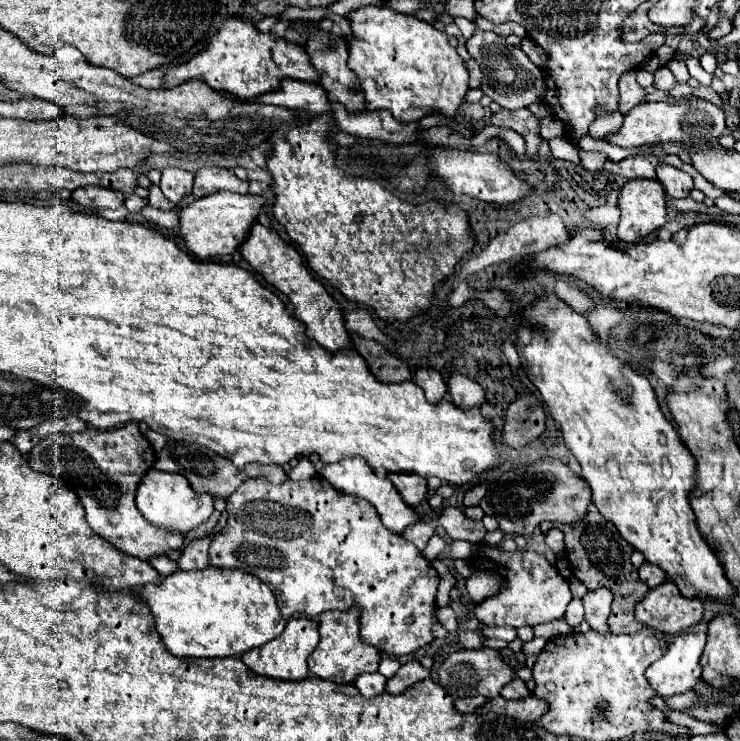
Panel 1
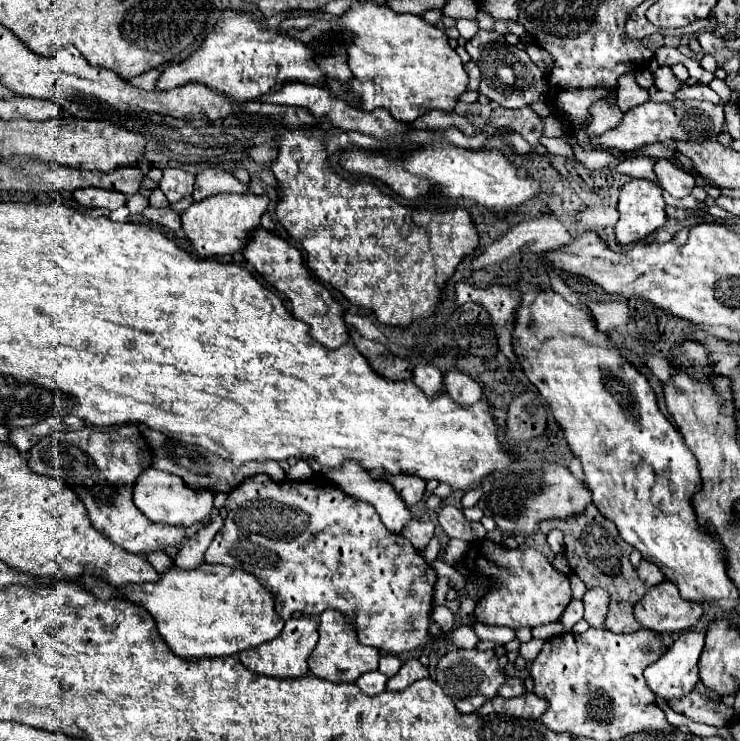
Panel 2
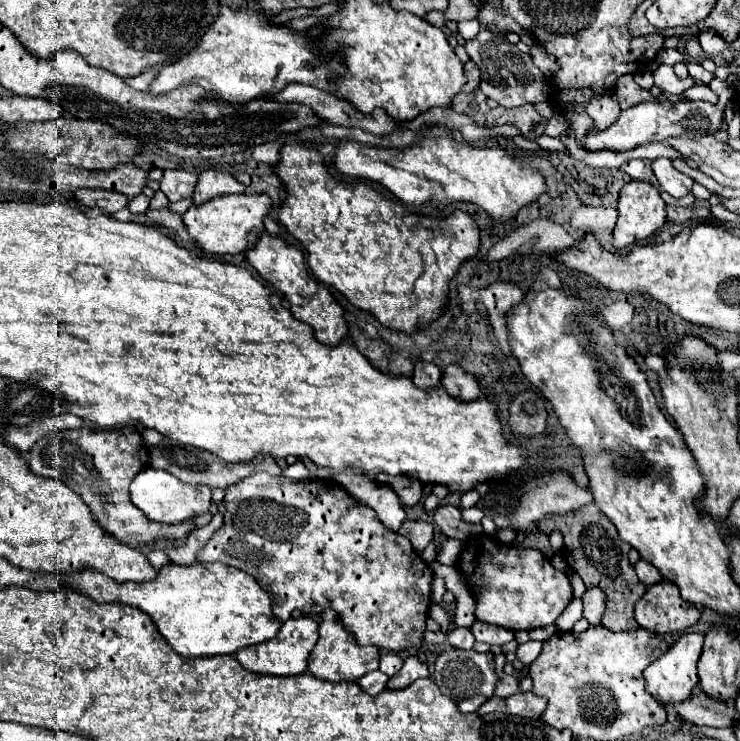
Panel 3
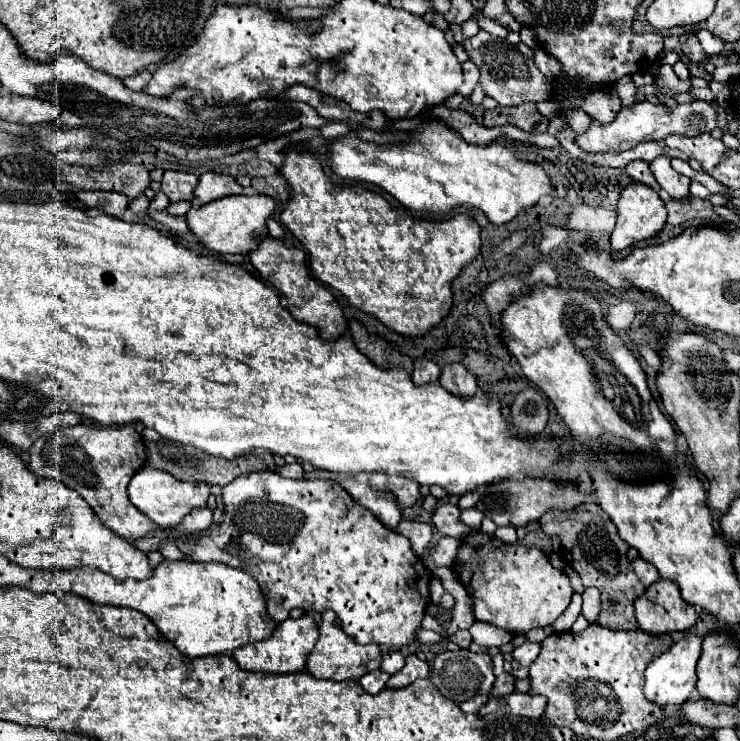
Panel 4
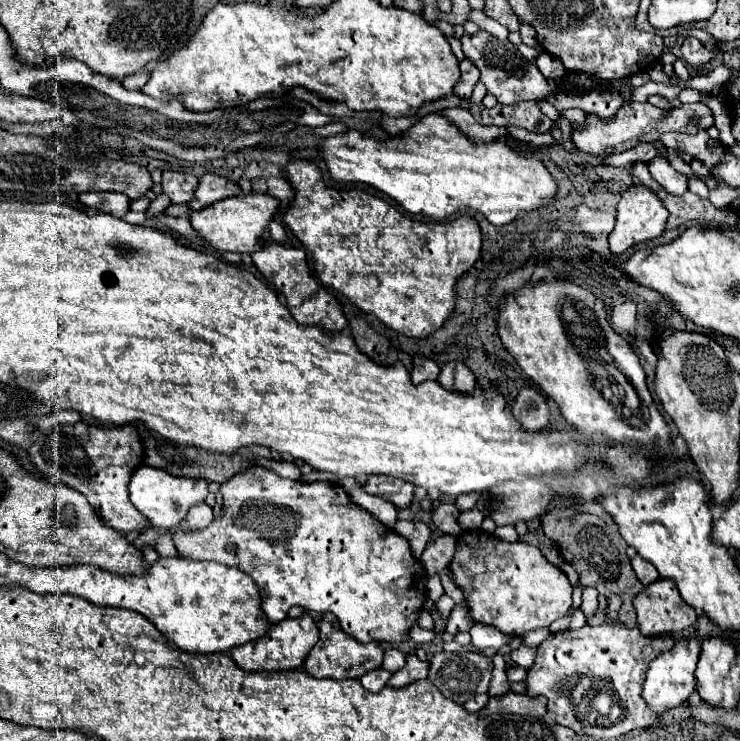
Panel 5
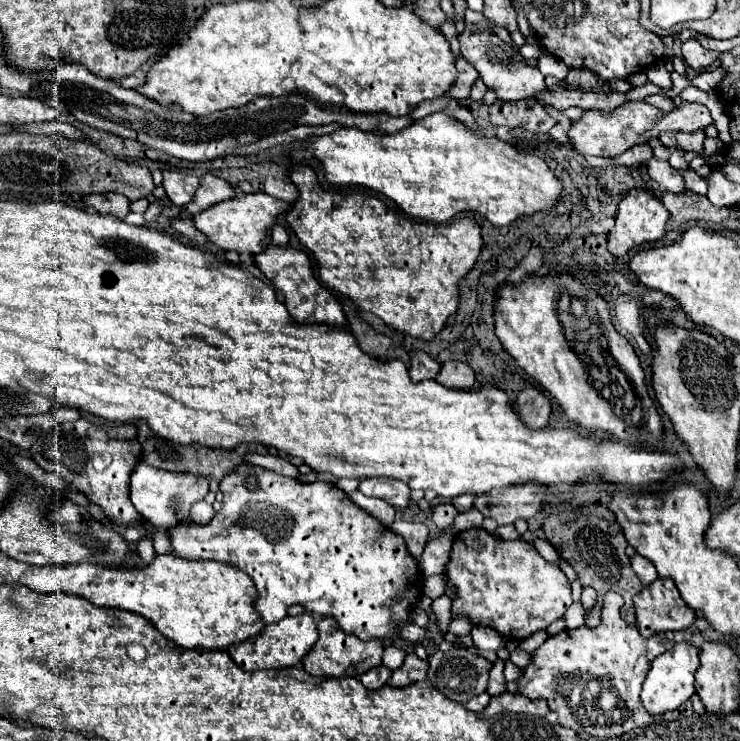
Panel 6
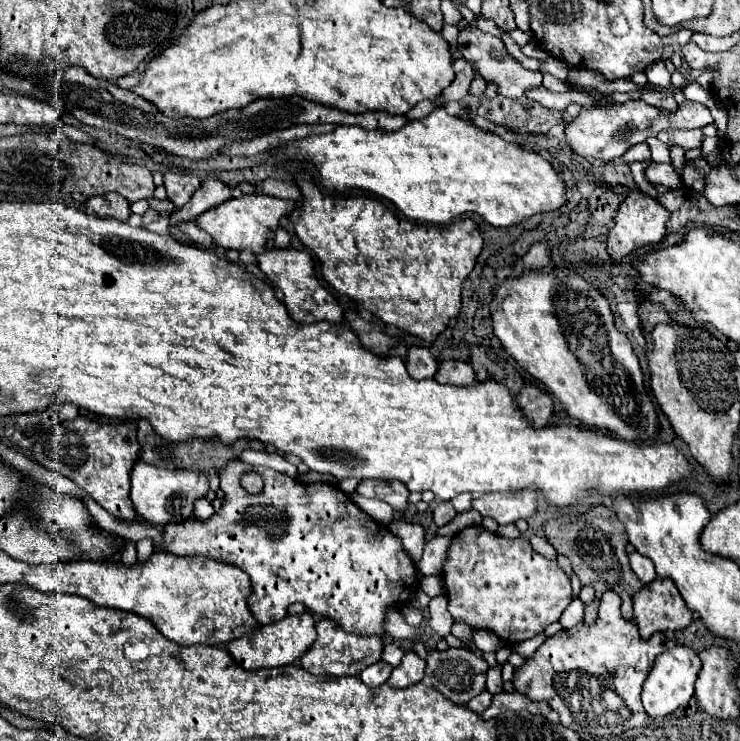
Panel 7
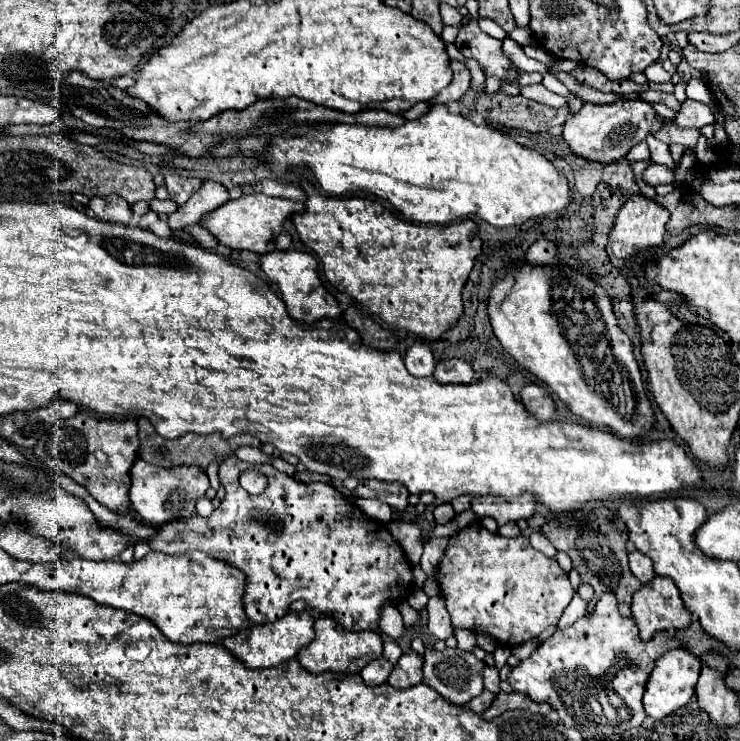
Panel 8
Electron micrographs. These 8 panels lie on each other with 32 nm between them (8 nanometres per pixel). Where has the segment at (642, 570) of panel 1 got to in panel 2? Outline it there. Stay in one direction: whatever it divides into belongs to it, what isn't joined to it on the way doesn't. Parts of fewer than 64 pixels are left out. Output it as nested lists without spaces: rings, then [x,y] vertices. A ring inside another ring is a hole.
[[[642,560],[640,566],[636,568],[636,572],[638,572],[640,580],[646,582],[650,588],[660,584],[660,582],[664,582],[664,574],[660,572],[660,568],[656,568],[656,564],[650,564],[648,560]]]

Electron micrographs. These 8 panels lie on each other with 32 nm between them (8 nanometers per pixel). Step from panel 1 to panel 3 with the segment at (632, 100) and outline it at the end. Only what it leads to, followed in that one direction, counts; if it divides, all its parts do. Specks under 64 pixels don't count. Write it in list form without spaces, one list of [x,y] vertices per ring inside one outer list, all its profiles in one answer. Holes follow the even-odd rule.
[[[624,74],[618,78],[616,82],[616,96],[618,96],[618,104],[622,110],[626,108],[632,108],[634,104],[640,104],[640,102],[646,102],[650,98],[650,92],[640,88],[632,74]]]

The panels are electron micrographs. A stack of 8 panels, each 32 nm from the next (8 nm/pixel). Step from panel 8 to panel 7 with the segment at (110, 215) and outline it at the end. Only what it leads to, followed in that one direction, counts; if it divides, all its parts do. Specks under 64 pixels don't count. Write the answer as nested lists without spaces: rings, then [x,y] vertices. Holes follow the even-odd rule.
[[[110,192],[104,196],[90,196],[86,202],[98,216],[110,216],[116,218],[120,222],[126,222],[126,218],[130,216],[130,204],[126,202],[124,196]]]

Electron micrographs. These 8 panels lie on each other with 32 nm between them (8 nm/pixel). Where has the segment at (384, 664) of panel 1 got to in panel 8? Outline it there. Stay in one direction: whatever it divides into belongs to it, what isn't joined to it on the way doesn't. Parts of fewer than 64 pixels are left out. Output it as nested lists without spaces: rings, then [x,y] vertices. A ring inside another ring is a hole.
[[[386,642],[382,656],[384,656],[388,662],[396,664],[396,662],[400,660],[400,656],[402,656],[402,650],[400,650],[400,646],[398,646],[396,642]]]

